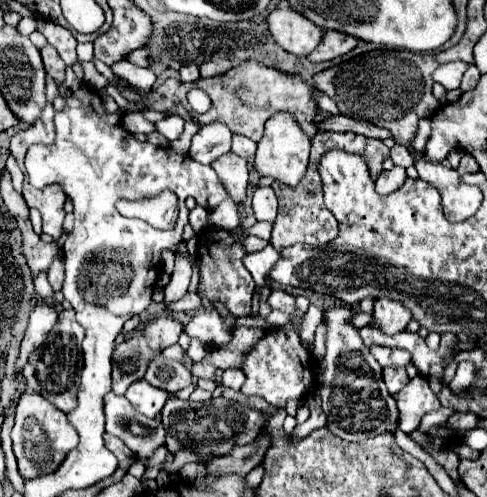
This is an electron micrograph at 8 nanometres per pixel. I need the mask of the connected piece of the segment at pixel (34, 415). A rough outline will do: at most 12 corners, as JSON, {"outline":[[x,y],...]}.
{"outline":[[21,396],[11,430],[25,480],[53,474],[77,444],[65,412]]}

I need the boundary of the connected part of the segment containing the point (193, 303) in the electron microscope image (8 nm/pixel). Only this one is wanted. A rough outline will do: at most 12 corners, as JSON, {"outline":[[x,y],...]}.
{"outline":[[185,294],[169,304],[171,312],[195,312],[201,306],[199,294]]}

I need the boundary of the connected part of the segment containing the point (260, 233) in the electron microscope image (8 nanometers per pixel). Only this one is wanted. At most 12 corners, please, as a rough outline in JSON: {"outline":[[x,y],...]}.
{"outline":[[258,221],[242,231],[248,236],[257,236],[269,241],[273,223]]}

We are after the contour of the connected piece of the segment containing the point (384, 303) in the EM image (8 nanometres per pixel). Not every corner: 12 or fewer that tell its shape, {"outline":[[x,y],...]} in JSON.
{"outline":[[391,298],[375,302],[373,324],[385,334],[397,334],[413,318]]}

